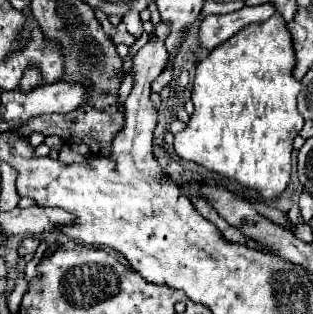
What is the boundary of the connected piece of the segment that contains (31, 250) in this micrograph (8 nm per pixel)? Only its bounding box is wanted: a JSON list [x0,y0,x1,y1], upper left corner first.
[18,238,40,256]

